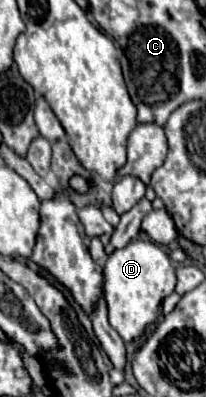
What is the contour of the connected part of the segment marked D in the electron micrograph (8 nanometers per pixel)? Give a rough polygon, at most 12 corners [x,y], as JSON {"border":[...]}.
{"border":[[132,239],[104,263],[110,325],[124,341],[160,317],[170,257]]}

